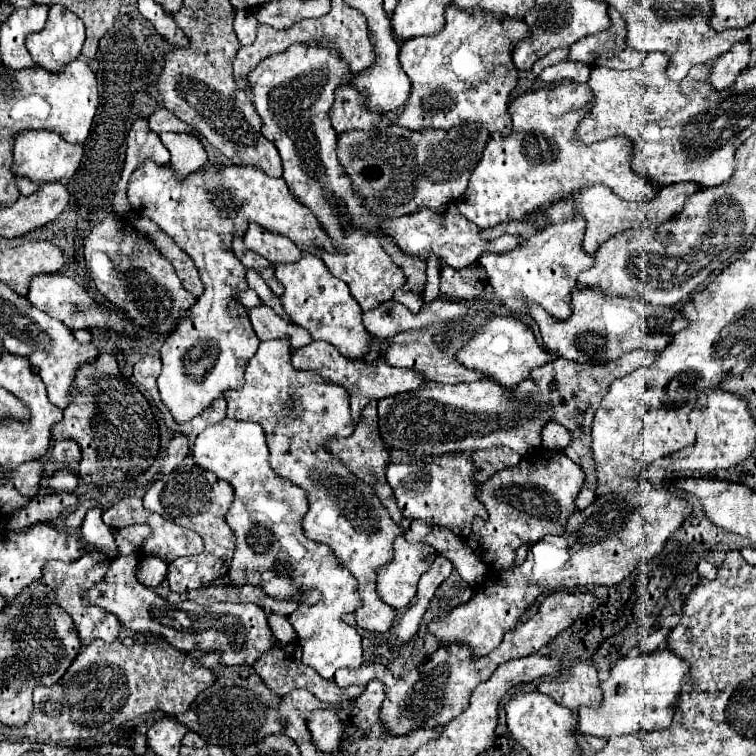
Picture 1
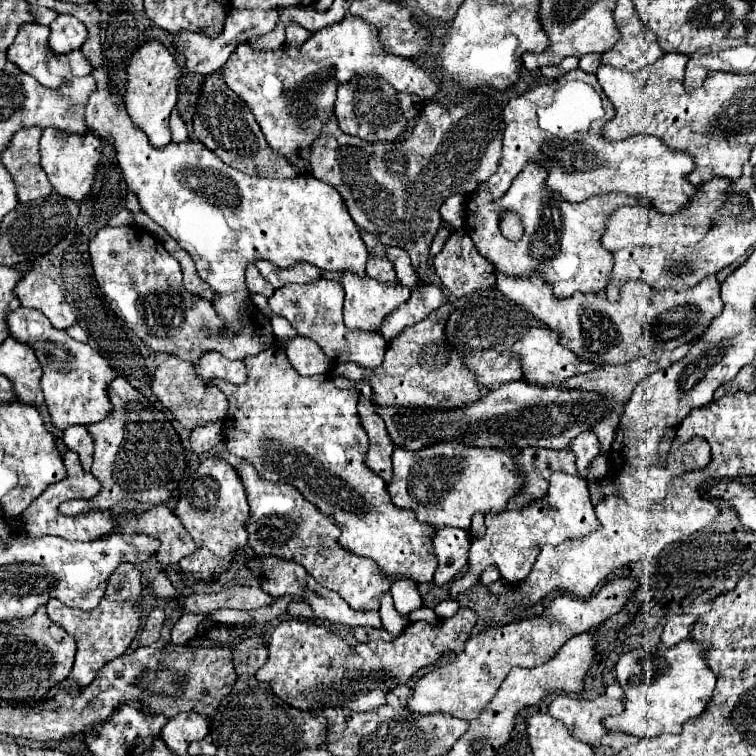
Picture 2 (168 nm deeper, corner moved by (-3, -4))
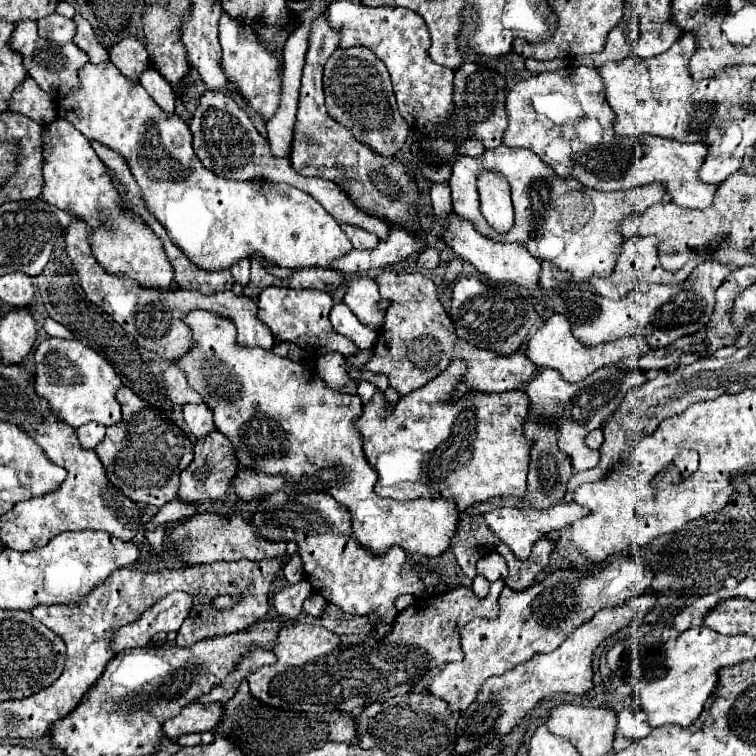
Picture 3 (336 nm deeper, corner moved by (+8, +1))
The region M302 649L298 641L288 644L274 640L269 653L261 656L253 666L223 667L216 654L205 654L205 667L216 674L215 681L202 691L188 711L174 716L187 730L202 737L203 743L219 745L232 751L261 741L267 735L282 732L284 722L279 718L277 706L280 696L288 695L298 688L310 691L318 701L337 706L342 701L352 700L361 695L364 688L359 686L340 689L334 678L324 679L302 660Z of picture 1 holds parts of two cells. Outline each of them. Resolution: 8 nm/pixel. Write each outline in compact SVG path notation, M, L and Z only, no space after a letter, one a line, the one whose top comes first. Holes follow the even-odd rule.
M274 640L273 647L269 653L261 656L261 658L252 666L259 677L263 679L265 685L271 692L277 696L288 695L291 691L298 688L305 688L310 691L318 701L329 706L337 706L342 701L352 700L361 695L364 688L359 686L346 687L340 689L336 686L334 678L324 679L316 673L314 669L305 665L302 660L302 649L298 641L288 644L279 643Z
M205 654L205 667L216 674L216 679L193 700L188 711L174 716L178 723L200 735L203 743L235 752L245 745L261 741L267 735L282 732L284 722L277 711L280 696L268 689L252 666L223 667L216 654Z

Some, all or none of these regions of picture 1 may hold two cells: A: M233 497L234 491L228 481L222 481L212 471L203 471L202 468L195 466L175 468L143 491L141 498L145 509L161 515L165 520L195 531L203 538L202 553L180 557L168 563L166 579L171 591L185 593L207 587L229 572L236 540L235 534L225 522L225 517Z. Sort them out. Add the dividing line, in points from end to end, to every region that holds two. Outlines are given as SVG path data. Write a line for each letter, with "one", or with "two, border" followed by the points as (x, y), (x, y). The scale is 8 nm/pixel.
A: one

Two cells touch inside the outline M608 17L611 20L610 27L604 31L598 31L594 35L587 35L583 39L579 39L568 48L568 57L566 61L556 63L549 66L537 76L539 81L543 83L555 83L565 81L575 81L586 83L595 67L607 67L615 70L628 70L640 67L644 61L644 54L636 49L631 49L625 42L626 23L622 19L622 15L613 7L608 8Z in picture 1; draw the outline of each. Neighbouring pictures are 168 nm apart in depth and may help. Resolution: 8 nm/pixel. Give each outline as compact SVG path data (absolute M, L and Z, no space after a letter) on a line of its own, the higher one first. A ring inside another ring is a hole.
M611 7L608 8L608 17L610 27L573 43L568 48L567 61L615 70L635 69L643 64L644 54L631 49L625 42L626 23L622 15Z
M566 60L543 69L537 78L547 84L560 83L562 80L586 83L591 72L592 67L585 65L585 63L575 63Z

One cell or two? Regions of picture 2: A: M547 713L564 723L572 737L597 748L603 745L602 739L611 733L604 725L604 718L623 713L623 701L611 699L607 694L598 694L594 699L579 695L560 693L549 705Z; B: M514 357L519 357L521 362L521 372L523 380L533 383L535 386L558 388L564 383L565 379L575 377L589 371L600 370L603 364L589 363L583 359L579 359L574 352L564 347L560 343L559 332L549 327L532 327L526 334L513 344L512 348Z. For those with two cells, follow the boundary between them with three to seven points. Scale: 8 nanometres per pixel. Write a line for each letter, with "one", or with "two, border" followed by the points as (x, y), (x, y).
A: one
B: one

